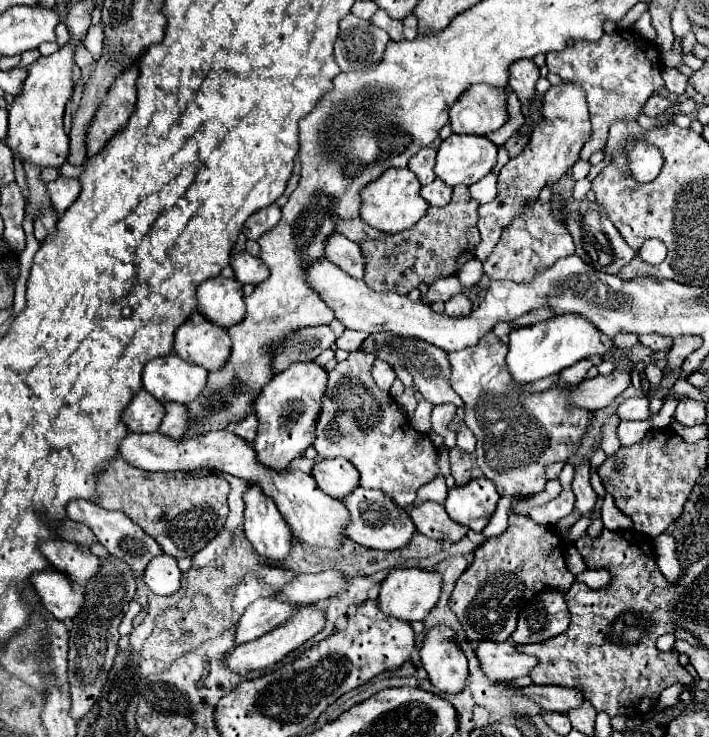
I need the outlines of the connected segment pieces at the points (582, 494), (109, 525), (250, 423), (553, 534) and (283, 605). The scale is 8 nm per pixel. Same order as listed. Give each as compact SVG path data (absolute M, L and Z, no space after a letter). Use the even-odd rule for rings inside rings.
M583 462L575 466L575 478L573 478L573 492L575 492L575 516L587 516L595 508L597 494L593 492L589 484L589 462Z
M73 500L73 502L69 502L69 506L67 506L67 516L69 516L73 522L79 522L79 524L89 526L89 528L93 530L93 534L97 536L97 540L109 550L109 554L113 554L113 556L125 560L125 562L131 566L131 570L133 570L135 576L141 576L143 570L145 570L145 566L149 564L149 560L151 560L153 556L161 554L159 544L157 544L151 536L147 536L137 524L133 524L131 518L125 516L123 512L103 510L103 508L99 508L97 504L87 502L87 500Z
M251 412L251 414L245 418L245 422L239 422L239 424L235 426L233 432L235 432L239 438L243 438L243 440L253 442L255 436L257 436L257 416Z
M511 514L507 530L475 550L473 564L461 574L449 598L449 608L463 624L467 638L505 642L513 634L521 610L533 598L543 592L565 594L575 582L565 564L565 550L567 544L555 526L541 526L527 516Z
M259 598L247 610L243 612L239 624L237 624L237 634L235 642L245 644L251 642L273 628L277 628L281 622L289 620L297 610L297 604L289 604L281 598Z

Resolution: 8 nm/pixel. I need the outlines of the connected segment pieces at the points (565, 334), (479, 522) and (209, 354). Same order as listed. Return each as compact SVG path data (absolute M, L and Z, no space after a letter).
M563 314L553 316L545 322L537 322L533 326L513 328L509 334L509 354L507 354L507 368L515 382L527 384L541 378L547 378L551 374L559 374L561 370L573 366L575 362L605 354L605 346L599 338L599 330L587 320L581 318L581 314Z
M479 478L465 486L451 488L445 500L445 510L453 522L463 524L473 532L481 532L495 512L499 498L501 496L497 494L493 482Z
M193 312L187 322L177 328L173 350L181 360L193 362L211 372L227 362L231 340L225 328L219 328L199 312Z

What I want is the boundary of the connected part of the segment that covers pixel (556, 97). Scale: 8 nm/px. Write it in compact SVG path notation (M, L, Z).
M561 82L559 86L551 86L543 96L541 118L533 126L529 144L519 156L511 158L501 168L497 178L497 188L499 188L497 198L479 208L477 228L481 232L481 242L477 244L475 256L481 262L491 254L493 246L499 242L501 230L519 214L521 204L535 200L547 182L559 180L579 160L579 152L589 140L589 134L591 134L591 122L585 102L585 90L581 90L577 82Z

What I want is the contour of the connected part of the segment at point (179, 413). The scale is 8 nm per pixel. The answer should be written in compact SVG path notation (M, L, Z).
M165 402L165 418L161 420L159 434L167 434L169 438L181 438L187 430L187 408L177 402Z

